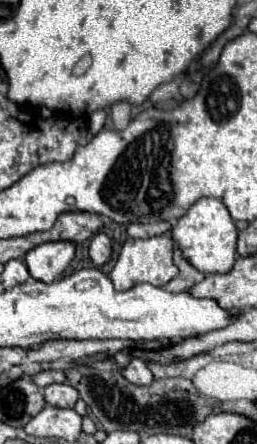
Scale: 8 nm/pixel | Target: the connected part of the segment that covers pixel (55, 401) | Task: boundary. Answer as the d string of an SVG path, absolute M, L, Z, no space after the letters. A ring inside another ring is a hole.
M66 383L48 385L44 389L44 395L46 395L46 403L52 407L74 407L74 403L78 401L78 391Z

